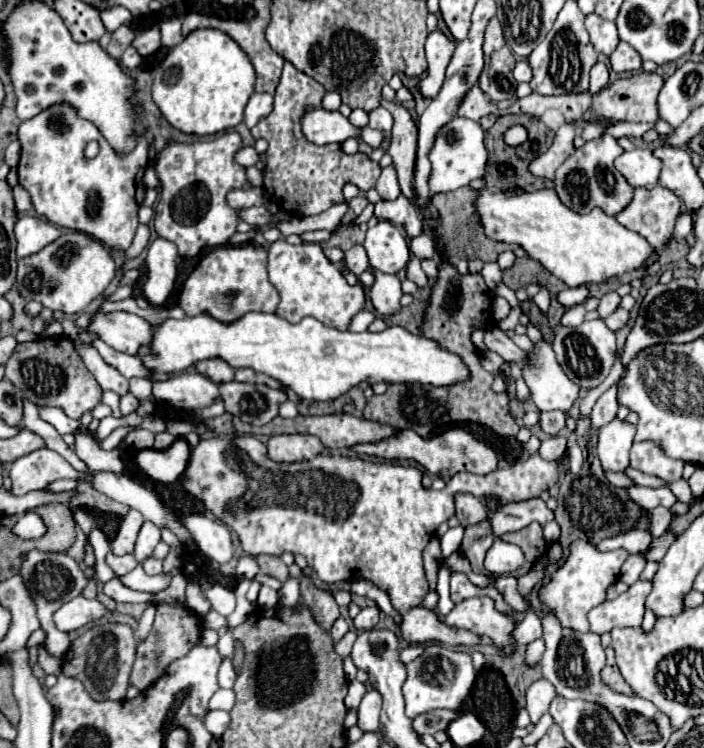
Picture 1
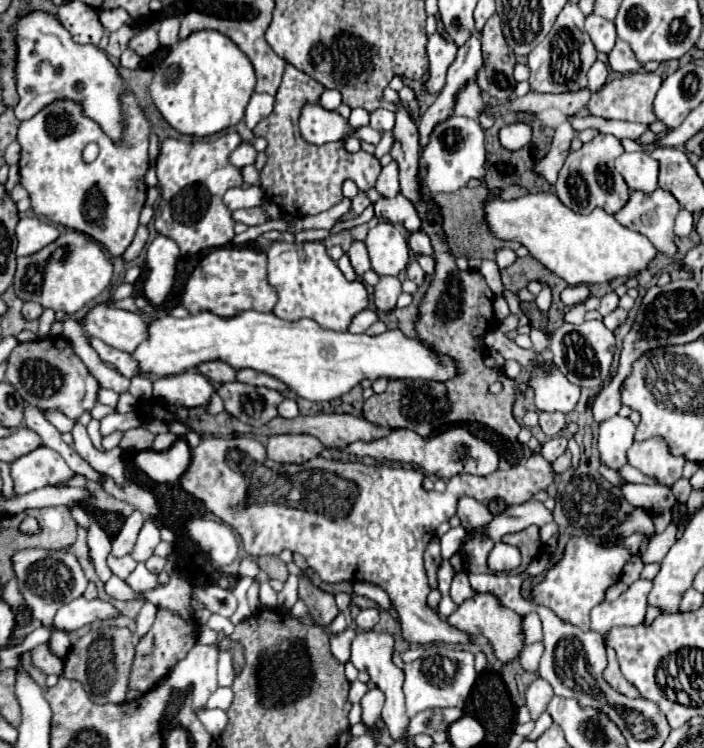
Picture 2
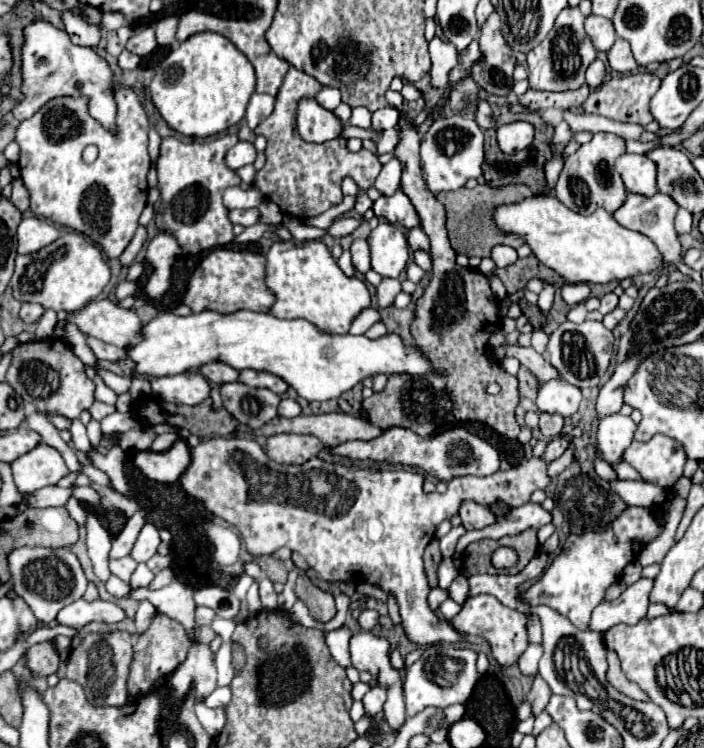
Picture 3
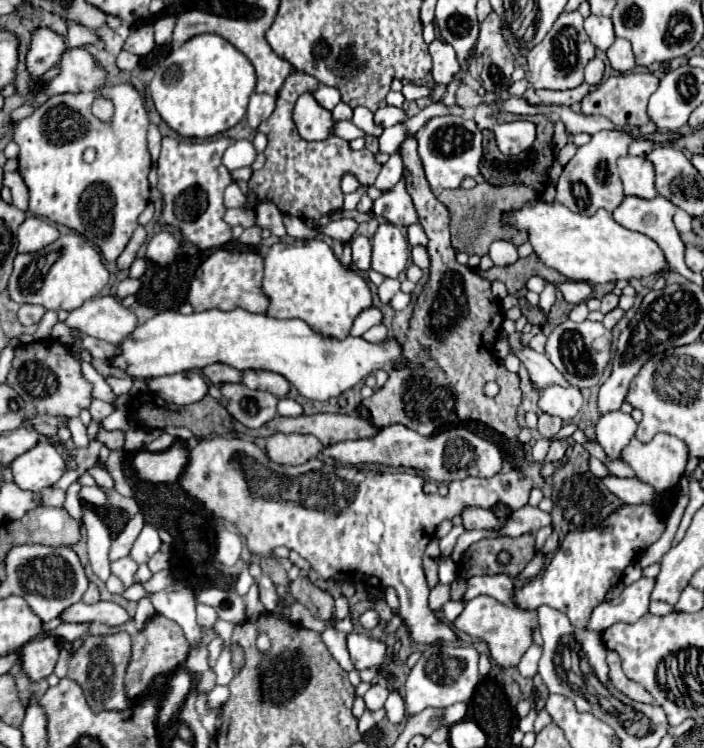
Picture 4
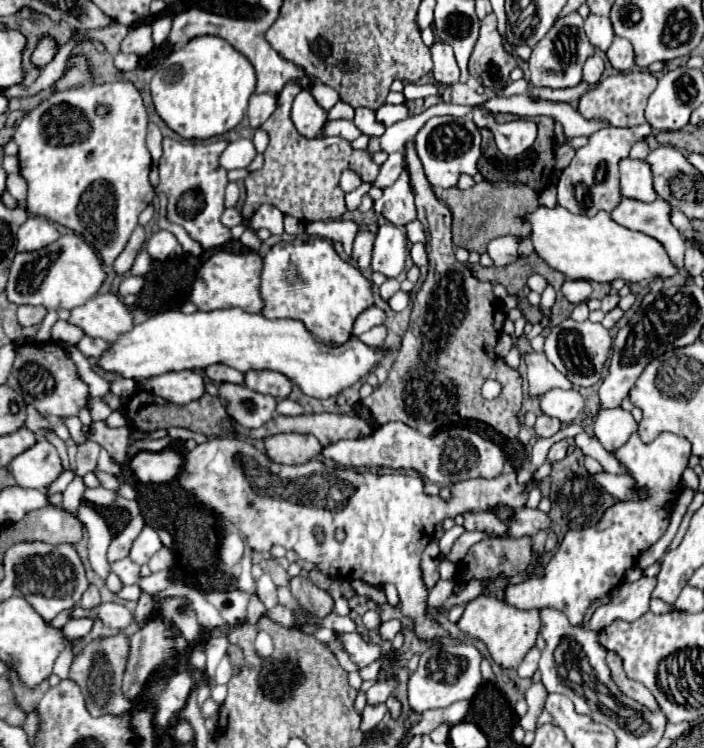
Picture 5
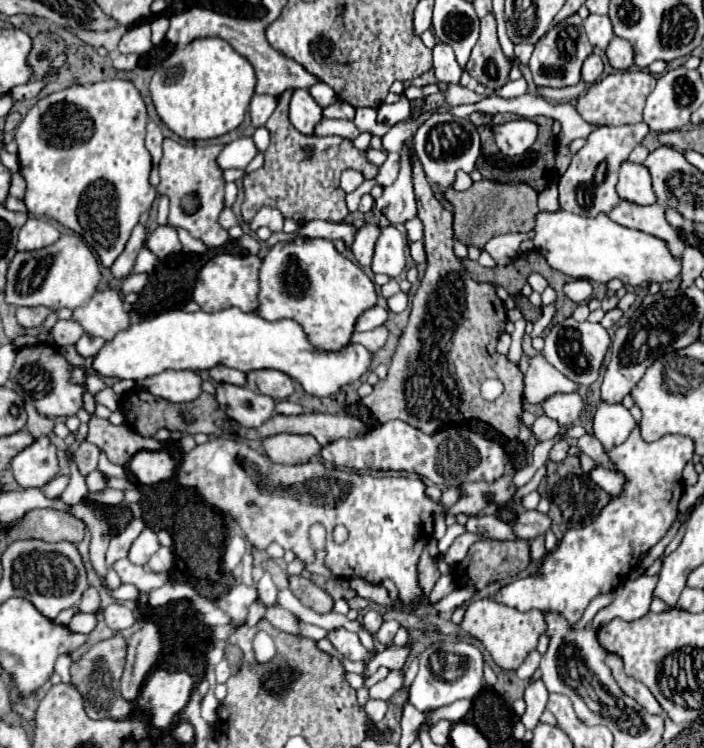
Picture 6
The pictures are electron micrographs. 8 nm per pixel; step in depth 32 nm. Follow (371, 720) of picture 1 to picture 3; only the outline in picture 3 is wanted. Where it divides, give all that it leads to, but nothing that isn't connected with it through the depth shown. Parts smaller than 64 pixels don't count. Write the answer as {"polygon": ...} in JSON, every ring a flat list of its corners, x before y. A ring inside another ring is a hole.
{"polygon":[[372,686,372,688,364,694,364,698,362,698,364,708,366,708,366,714,374,716,376,712,380,712,382,706,384,706,384,700,386,700,384,688,382,688,382,686]]}

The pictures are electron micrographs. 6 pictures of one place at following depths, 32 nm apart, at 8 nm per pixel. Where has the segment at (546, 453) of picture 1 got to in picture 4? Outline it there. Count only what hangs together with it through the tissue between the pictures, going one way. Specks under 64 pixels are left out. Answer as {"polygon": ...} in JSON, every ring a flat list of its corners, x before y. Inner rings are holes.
{"polygon":[[566,440,552,442,552,444,550,444,550,450,548,450,546,460,548,460,548,462,558,462,558,460,562,460,562,458,564,458,564,454,566,454,566,448,568,448,568,442,566,442]]}

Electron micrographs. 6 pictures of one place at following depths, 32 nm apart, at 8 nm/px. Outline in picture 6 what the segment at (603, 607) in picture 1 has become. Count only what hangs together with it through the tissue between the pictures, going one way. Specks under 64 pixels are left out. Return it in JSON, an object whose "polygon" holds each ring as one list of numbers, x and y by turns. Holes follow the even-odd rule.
{"polygon":[[642,574,636,580,626,580,624,584,620,584,618,590,616,590,614,602,610,606,602,608,594,616,592,628,598,630,600,626,610,622,612,618,622,618,622,620,642,618,650,610,650,602,652,602,652,596,654,596,656,582,658,582,658,576]]}

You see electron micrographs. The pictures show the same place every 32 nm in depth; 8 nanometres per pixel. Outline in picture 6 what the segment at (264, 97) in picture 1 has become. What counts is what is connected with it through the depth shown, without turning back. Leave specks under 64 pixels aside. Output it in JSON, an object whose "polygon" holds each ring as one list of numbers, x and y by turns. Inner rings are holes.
{"polygon":[[254,96,250,102,250,118,252,118,252,126,264,126,266,120,270,118,270,114,276,110,276,96]]}

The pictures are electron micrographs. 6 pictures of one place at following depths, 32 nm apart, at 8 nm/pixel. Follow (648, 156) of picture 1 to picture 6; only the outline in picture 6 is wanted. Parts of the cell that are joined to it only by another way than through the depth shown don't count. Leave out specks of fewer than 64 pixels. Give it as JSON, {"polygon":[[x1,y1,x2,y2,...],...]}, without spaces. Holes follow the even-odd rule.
{"polygon":[[630,162,622,164,616,190,620,200,636,202,638,206,650,206,656,202,656,196,650,184,650,174,640,164,630,164]]}

